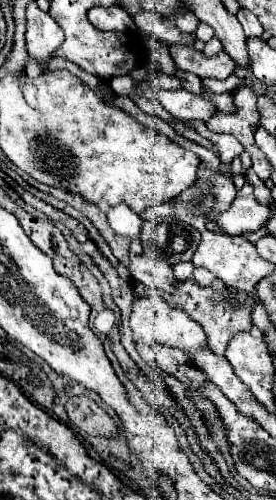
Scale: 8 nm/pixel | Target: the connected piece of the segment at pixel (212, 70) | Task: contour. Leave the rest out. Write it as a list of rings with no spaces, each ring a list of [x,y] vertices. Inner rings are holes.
[[[193,45],[173,47],[173,61],[177,67],[195,73],[199,77],[227,79],[235,71],[235,61],[225,51],[217,53],[215,57],[207,57],[203,51],[197,51]]]

